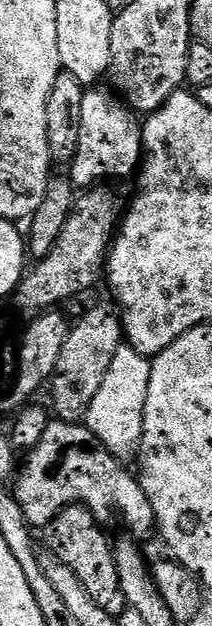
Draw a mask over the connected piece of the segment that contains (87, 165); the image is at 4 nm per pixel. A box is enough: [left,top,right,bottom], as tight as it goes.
[68,82,143,192]

